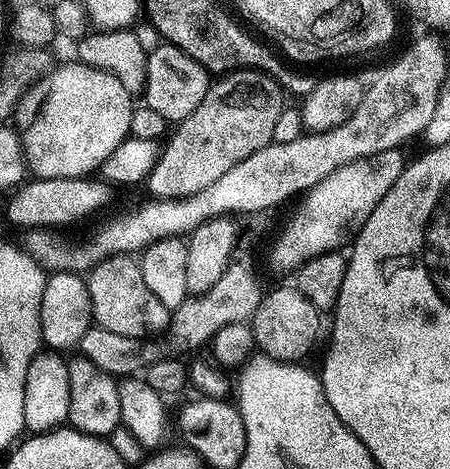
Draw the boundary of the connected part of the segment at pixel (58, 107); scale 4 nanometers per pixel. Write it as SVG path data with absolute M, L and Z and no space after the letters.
M78 59L72 61L72 65L56 64L54 68L50 70L49 76L46 78L46 81L48 80L47 90L43 93L43 102L40 103L39 110L35 113L35 118L28 123L27 130L22 130L21 133L25 165L30 172L31 169L35 172L32 174L34 174L36 178L65 179L66 177L85 177L94 174L96 171L102 170L105 159L109 159L109 155L113 155L113 151L117 151L119 144L126 141L131 132L131 110L133 108L133 102L131 101L133 101L133 97L132 94L125 91L125 87L121 87L121 79L117 79L112 73L107 73L103 69L94 69L91 65L84 65L83 62Z

